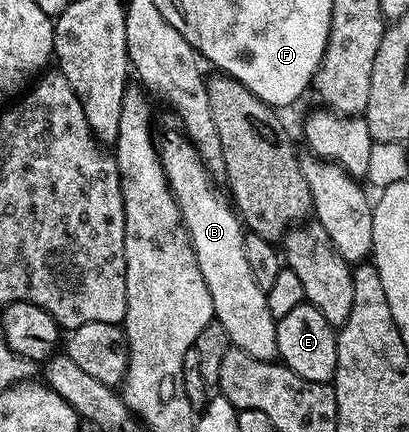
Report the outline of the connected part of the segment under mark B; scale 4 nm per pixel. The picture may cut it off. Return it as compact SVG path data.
M175 132L161 139L160 153L166 179L178 202L182 223L190 234L190 243L200 264L200 276L204 276L204 284L208 284L208 292L212 296L215 319L224 324L224 332L228 332L231 343L237 349L248 352L248 356L256 360L275 361L278 358L278 323L272 312L268 312L266 292L260 288L260 284L256 284L248 268L248 259L244 256L246 234L241 217L236 213L231 199L214 187L215 179L185 134Z

